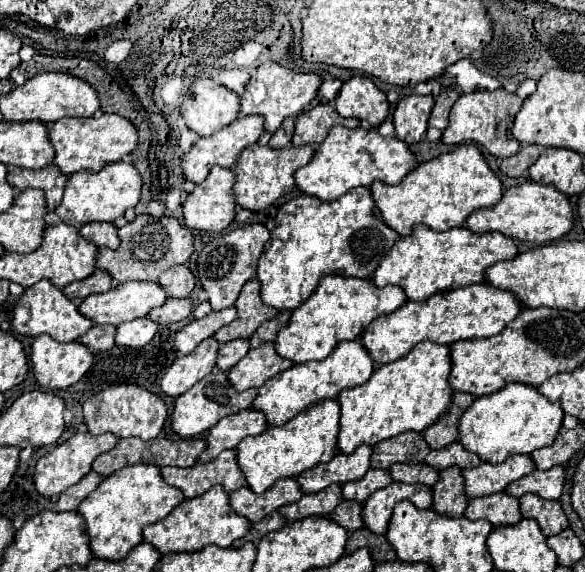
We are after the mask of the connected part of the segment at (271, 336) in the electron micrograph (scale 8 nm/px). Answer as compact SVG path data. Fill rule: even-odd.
M283 310L277 318L273 318L273 320L261 324L261 326L257 328L257 332L249 338L251 348L255 348L255 346L259 346L259 344L265 344L265 342L275 342L277 330L281 330L289 320L291 320L291 310Z

